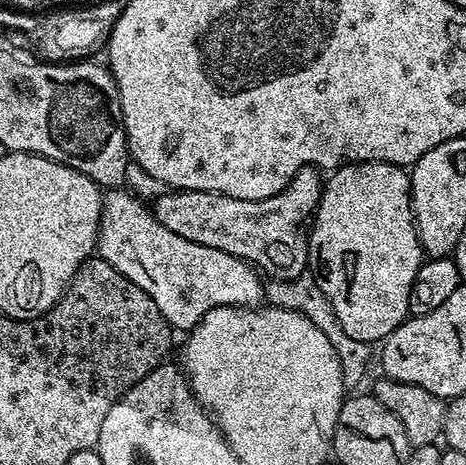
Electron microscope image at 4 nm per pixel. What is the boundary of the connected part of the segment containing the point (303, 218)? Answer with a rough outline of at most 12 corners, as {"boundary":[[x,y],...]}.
{"boundary":[[303,167],[258,201],[164,191],[156,220],[269,278],[310,265],[301,226],[324,184]]}

